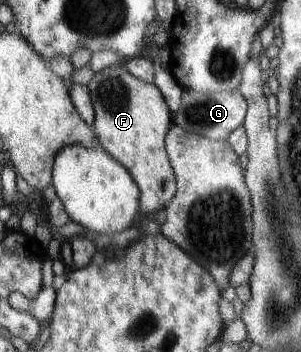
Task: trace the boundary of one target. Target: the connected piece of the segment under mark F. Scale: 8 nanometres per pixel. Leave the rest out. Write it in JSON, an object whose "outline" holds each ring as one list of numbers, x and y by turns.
{"outline":[[123,62,98,72,87,85,95,113,96,142,128,170,138,186,143,213,165,208,177,183,165,150,165,135,173,123,171,111,156,84,136,79]]}

